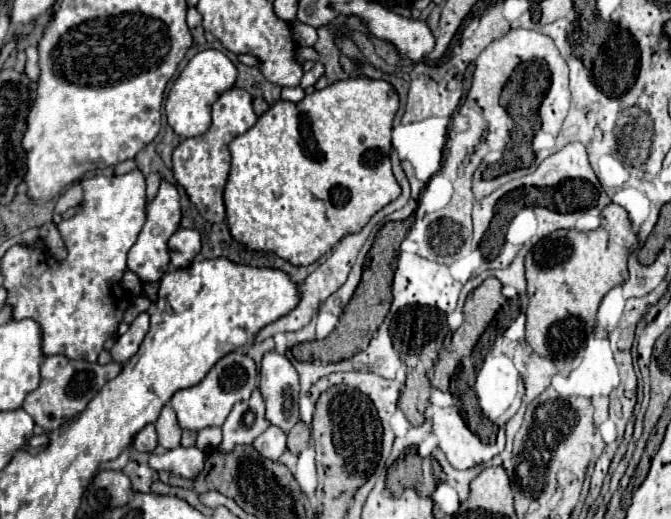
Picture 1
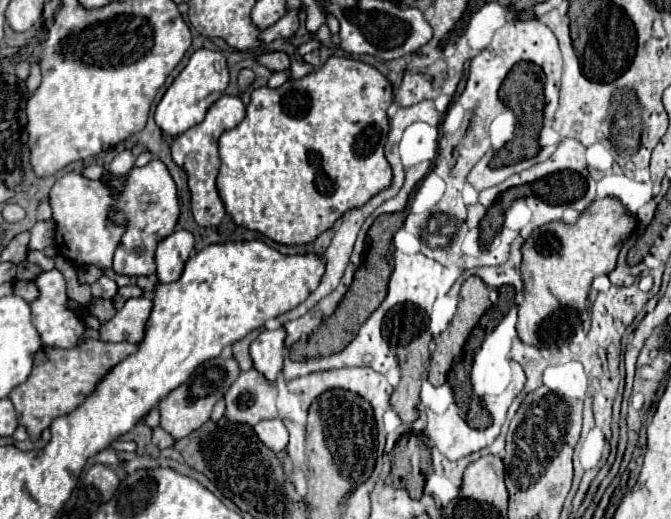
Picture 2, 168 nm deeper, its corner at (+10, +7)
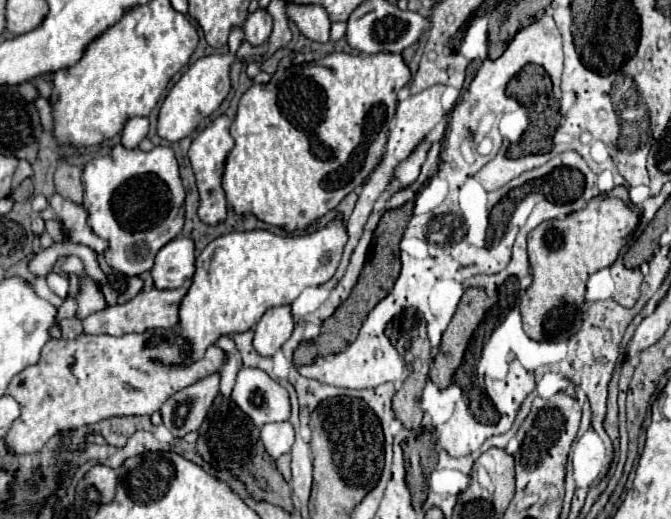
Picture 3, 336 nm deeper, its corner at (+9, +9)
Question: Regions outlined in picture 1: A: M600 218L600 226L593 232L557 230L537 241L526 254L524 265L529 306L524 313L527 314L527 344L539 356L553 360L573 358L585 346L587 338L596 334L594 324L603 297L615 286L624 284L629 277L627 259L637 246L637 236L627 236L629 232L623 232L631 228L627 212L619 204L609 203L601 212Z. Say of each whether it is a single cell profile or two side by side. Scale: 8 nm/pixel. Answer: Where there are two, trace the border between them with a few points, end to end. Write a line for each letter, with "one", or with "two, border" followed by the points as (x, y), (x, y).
A: one

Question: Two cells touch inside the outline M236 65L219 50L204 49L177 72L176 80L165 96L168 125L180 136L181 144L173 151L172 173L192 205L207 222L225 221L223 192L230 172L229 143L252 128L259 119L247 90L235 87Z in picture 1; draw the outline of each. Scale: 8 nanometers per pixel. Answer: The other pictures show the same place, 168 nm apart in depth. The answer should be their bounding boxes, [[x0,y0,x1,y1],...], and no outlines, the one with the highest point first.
[[165,49,238,139],[172,86,259,222]]

